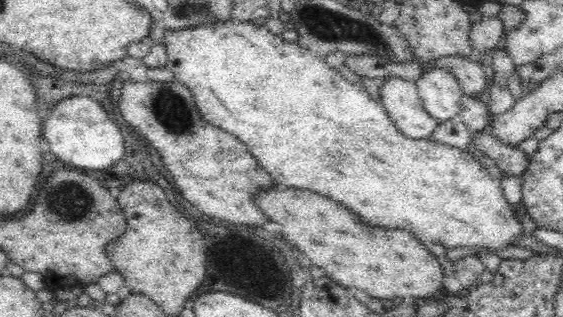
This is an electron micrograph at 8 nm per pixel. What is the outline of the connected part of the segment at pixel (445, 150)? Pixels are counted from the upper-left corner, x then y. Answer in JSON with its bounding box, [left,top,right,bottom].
[162,19,522,252]

